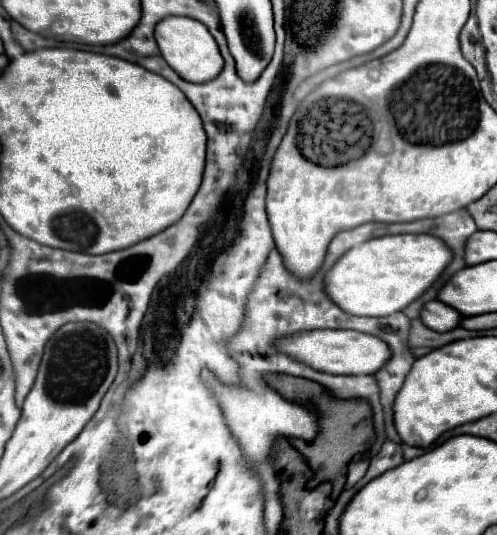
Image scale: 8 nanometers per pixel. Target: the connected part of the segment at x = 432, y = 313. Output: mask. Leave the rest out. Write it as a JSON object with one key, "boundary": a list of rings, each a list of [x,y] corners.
{"boundary":[[[433,300],[433,302],[427,302],[425,308],[421,310],[421,320],[435,332],[449,332],[461,326],[463,314],[443,304],[441,300]]]}

